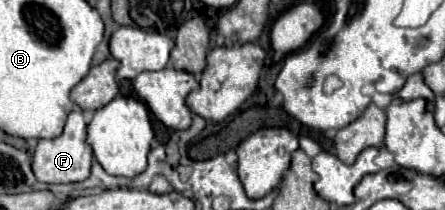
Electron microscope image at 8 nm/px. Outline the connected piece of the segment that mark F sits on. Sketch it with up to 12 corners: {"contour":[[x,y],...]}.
{"contour":[[80,108],[64,132],[38,140],[32,172],[38,182],[82,182],[92,148]]}

